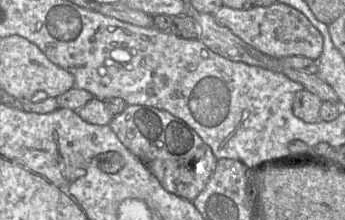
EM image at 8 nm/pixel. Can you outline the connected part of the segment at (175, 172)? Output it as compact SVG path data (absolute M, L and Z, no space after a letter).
M127 105L109 124L122 144L135 155L168 192L193 202L212 176L217 158L183 120L148 105Z

